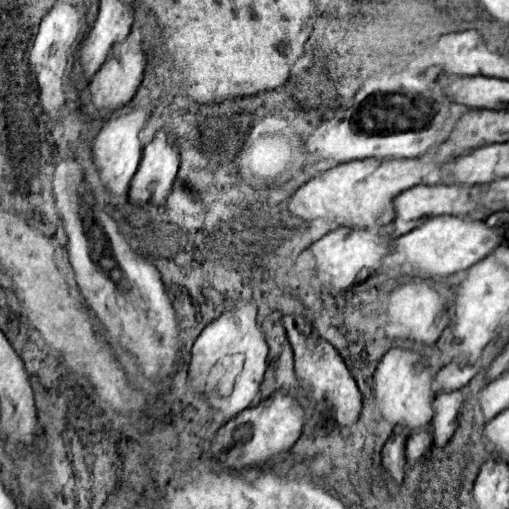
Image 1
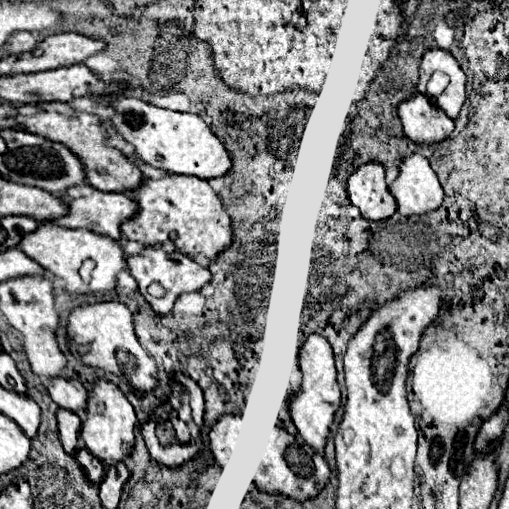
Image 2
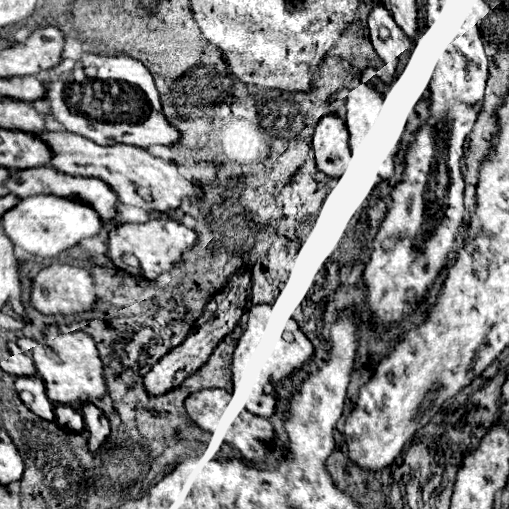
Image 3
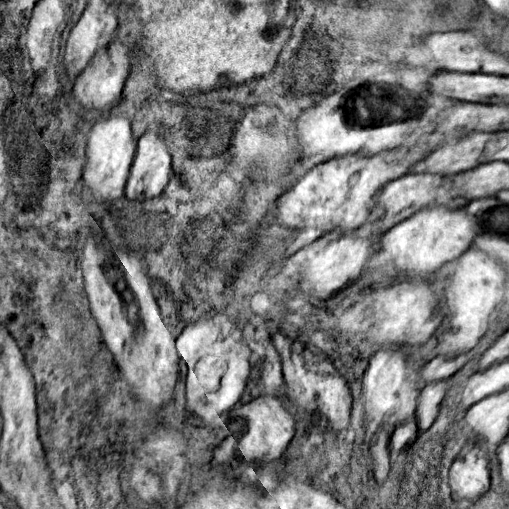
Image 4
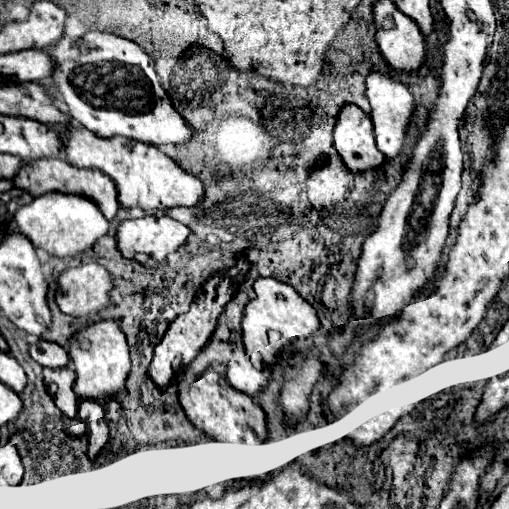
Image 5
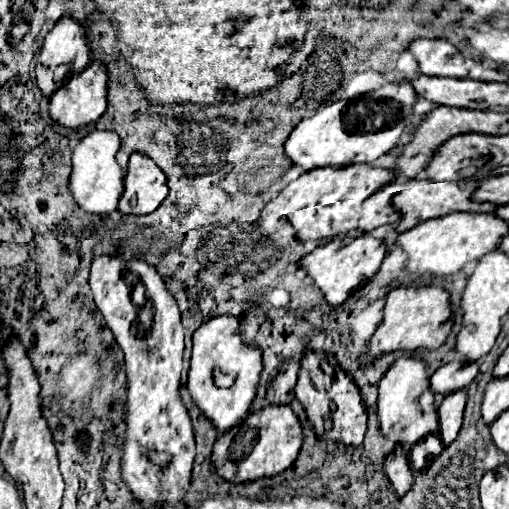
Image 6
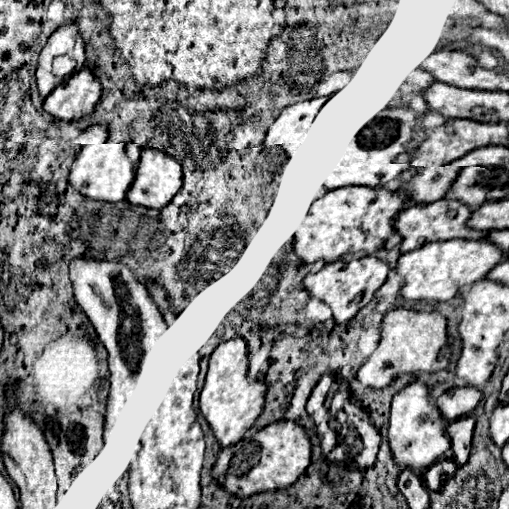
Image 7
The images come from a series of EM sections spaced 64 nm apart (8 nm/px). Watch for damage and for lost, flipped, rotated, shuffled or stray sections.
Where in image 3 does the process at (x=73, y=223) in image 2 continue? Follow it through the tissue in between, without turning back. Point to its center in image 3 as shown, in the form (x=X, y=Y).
(x=29, y=183)

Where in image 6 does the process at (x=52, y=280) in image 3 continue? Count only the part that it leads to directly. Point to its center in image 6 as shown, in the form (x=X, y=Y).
(x=416, y=318)

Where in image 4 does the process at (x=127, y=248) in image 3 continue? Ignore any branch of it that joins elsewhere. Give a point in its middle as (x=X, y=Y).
(x=334, y=260)

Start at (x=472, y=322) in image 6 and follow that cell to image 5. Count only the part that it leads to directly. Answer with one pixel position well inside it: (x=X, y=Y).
(x=14, y=270)

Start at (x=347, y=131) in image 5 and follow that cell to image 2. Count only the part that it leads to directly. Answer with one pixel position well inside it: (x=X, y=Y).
(x=367, y=189)

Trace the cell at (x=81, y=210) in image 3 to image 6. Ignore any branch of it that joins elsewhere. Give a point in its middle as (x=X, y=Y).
(x=443, y=245)

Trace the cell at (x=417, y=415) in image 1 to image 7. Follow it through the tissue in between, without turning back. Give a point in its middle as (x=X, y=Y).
(x=418, y=438)

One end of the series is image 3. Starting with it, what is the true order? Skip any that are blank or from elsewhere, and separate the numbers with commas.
3, 5, 1, 4, 6, 7, 2

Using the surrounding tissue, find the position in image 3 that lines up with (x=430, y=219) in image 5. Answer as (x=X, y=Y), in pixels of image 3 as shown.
(x=434, y=249)

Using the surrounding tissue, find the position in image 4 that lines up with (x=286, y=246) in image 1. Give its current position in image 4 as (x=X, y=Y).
(x=278, y=247)

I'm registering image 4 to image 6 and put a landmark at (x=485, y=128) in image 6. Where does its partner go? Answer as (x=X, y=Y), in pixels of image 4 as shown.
(x=486, y=122)

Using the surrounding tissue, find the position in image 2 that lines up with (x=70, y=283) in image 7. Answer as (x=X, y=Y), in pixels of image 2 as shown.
(x=449, y=297)

